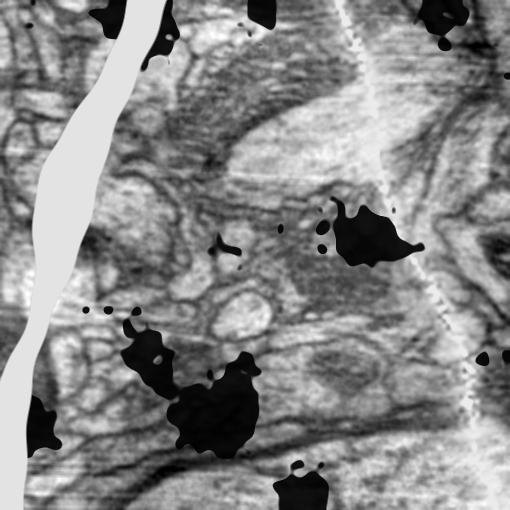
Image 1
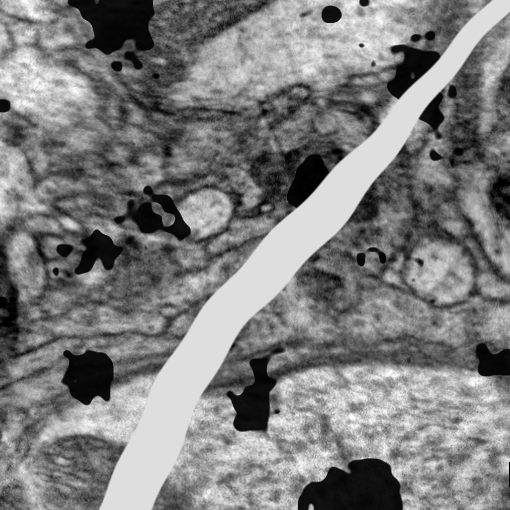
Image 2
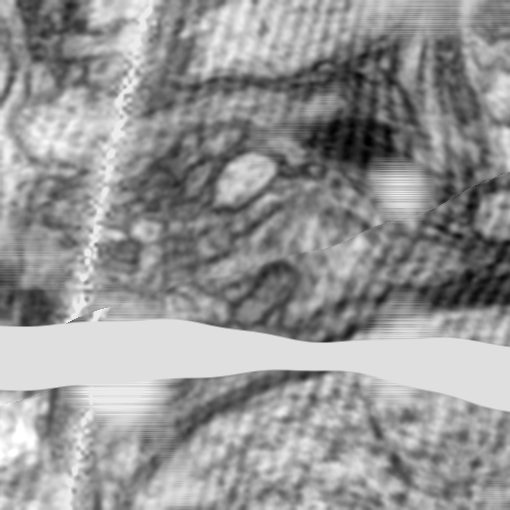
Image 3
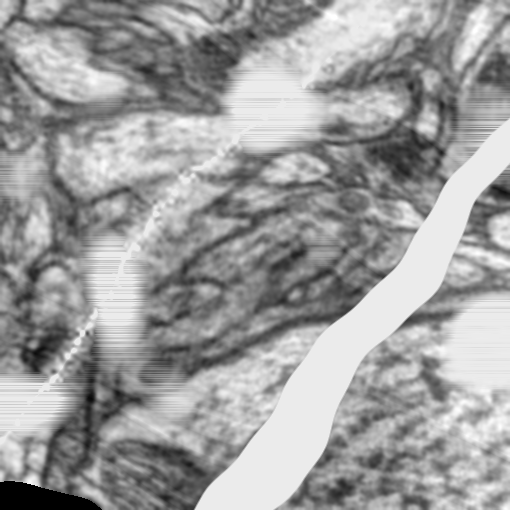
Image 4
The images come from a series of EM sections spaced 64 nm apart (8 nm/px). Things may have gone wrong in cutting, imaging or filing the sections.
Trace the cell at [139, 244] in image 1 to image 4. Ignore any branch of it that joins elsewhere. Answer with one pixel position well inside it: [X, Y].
[45, 53]

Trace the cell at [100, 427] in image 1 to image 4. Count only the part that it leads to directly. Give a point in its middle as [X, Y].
[201, 293]

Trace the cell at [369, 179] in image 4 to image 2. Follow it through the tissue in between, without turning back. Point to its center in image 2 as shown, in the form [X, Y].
[369, 211]

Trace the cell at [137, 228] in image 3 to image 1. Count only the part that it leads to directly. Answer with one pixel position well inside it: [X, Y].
[180, 366]

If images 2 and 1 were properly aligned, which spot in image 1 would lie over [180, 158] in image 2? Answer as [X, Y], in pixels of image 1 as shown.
[223, 261]

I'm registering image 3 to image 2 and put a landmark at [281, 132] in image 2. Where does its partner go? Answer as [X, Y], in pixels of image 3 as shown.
[316, 104]

